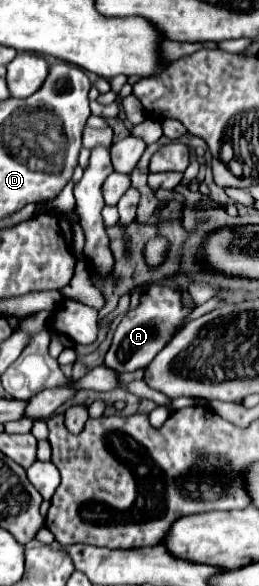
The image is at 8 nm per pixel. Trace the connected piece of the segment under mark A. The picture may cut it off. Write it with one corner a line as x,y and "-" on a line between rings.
151,287
147,293
141,295
139,307
129,311
117,325
111,349
107,351
107,357
105,357
105,365
119,373
147,367
153,361
153,357
171,341
171,337
177,333
179,323
187,315
189,311
183,307
179,291
173,291
169,287

